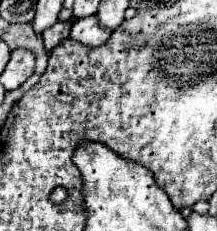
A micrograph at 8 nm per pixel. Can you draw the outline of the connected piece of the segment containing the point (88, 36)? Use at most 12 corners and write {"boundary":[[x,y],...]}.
{"boundary":[[95,16],[75,20],[71,40],[87,48],[101,46],[111,32]]}

